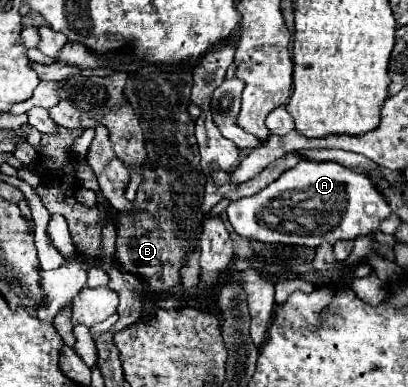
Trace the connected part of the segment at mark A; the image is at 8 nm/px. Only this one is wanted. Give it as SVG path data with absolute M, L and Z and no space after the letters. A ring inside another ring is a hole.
M304 159L256 195L234 201L226 213L234 231L246 239L318 247L324 241L334 245L338 239L376 231L378 223L390 215L390 207L364 173L332 161Z

